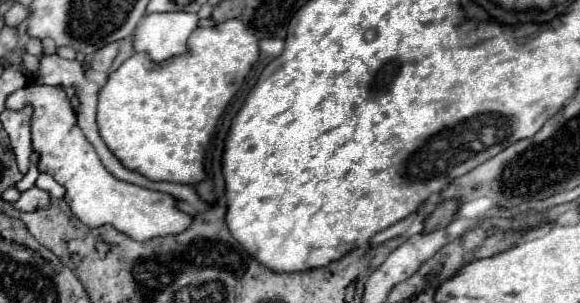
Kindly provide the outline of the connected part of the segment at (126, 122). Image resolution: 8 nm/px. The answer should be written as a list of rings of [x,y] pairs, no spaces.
[[[239,19],[223,21],[209,29],[195,29],[189,37],[189,53],[169,59],[167,63],[153,65],[143,53],[133,53],[99,91],[97,127],[99,135],[111,153],[131,171],[145,175],[151,181],[169,181],[195,185],[201,183],[205,173],[205,145],[211,141],[215,125],[237,93],[253,63],[259,59],[259,39],[247,31]]]

